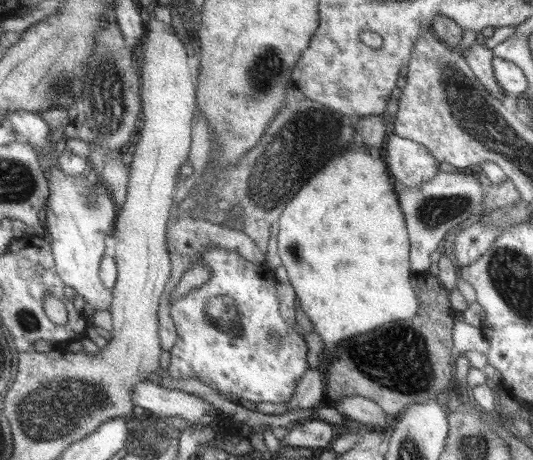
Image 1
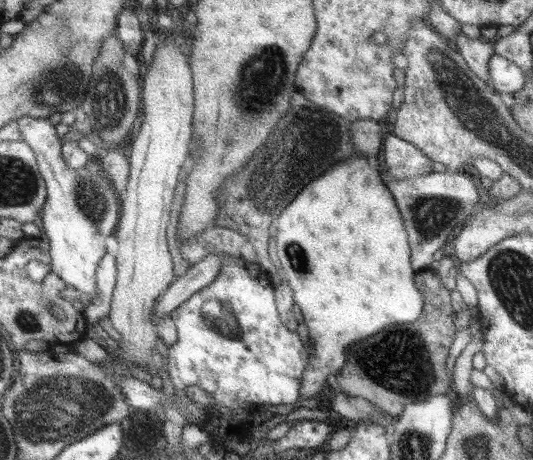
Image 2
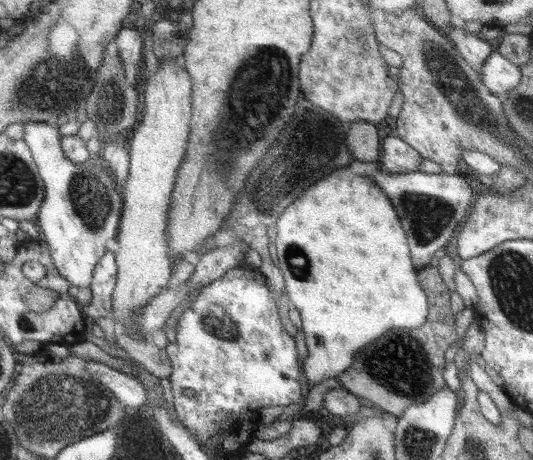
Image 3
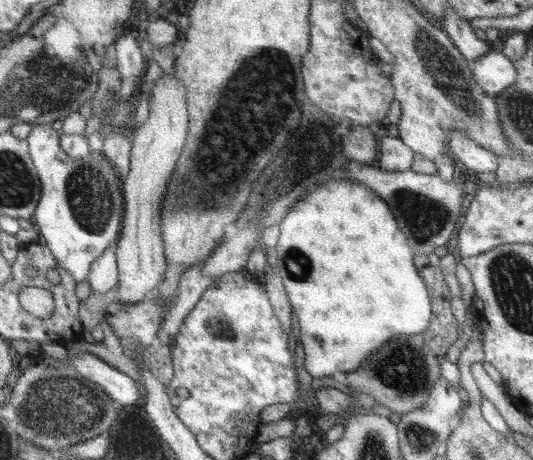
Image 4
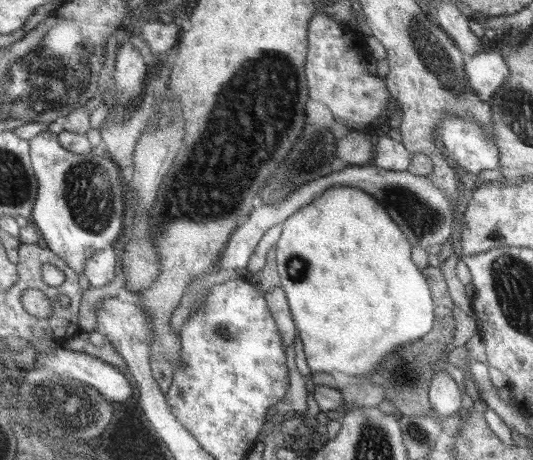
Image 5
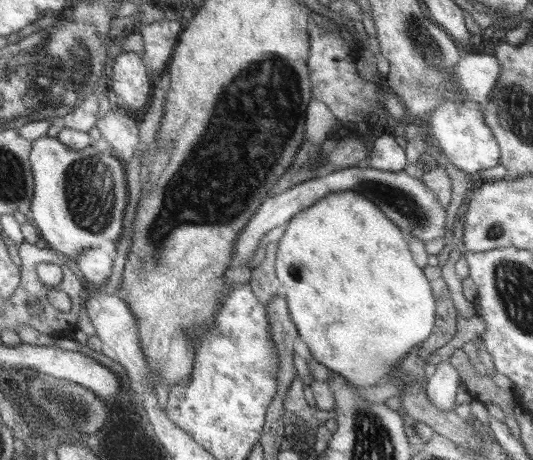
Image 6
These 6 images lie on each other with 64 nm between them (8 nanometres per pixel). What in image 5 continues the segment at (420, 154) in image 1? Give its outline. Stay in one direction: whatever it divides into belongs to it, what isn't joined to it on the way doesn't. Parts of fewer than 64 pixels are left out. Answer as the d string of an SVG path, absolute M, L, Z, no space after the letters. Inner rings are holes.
M378 136L371 164L390 171L406 171L412 166L412 153L390 136Z

